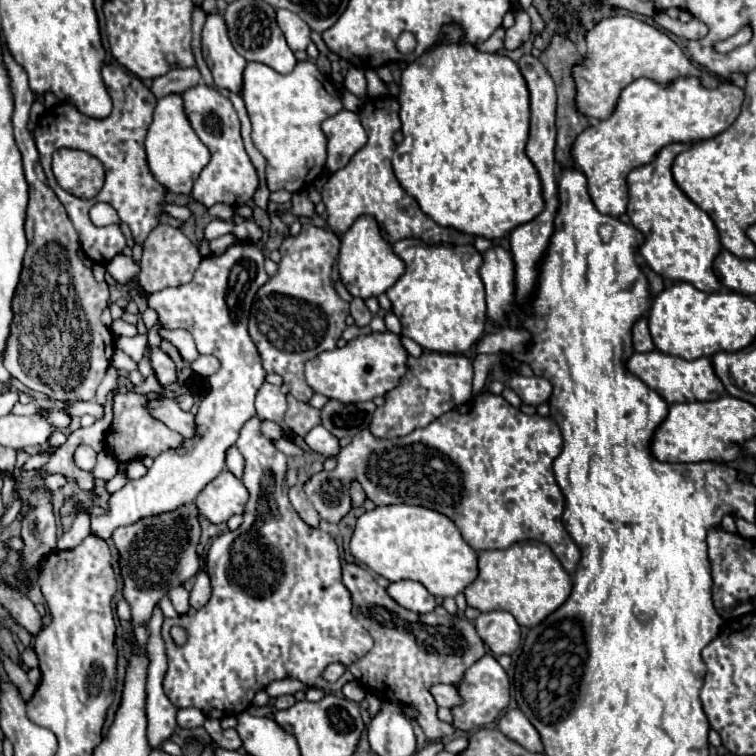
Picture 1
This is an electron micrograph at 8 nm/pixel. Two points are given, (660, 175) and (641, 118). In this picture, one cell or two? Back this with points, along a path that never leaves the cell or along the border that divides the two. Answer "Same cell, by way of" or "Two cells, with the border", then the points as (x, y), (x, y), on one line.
Two cells, with the border (627, 213), (629, 200), (628, 174), (634, 168), (654, 161), (658, 152), (668, 144), (693, 143)

